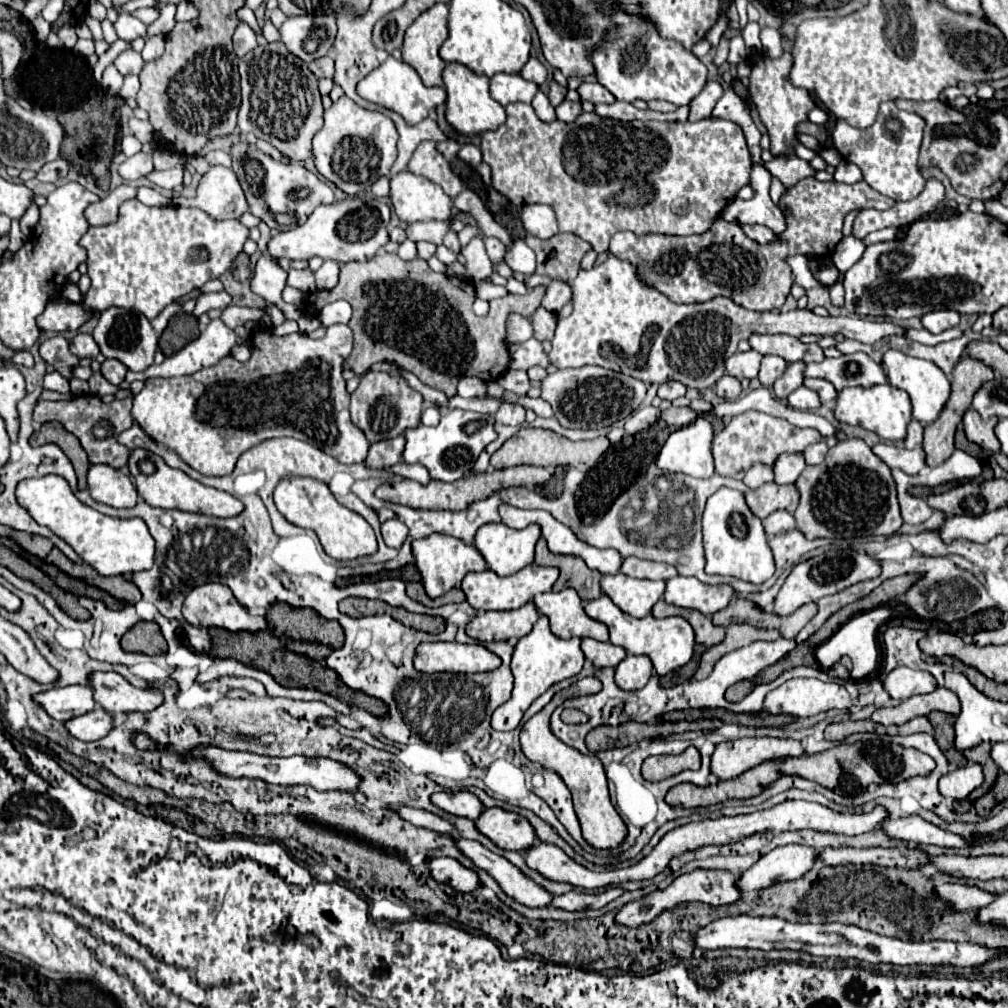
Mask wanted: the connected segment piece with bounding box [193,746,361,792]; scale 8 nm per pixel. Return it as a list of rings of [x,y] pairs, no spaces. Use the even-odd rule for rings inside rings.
[[[215,746],[209,748],[195,748],[193,756],[201,756],[213,762],[215,770],[219,770],[225,776],[233,778],[263,778],[269,784],[281,784],[281,786],[295,786],[305,784],[319,792],[327,790],[341,790],[341,792],[357,792],[361,784],[361,776],[345,766],[343,762],[335,762],[329,758],[305,758],[305,756],[291,756],[291,758],[271,758],[271,756],[259,756],[251,752],[231,752],[231,750],[219,750]]]

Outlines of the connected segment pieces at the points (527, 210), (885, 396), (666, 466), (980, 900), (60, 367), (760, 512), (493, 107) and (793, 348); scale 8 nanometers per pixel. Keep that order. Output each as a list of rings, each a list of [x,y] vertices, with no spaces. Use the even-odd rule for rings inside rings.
[[[529,204],[521,210],[521,222],[525,230],[537,238],[551,238],[559,232],[557,218],[547,204]]]
[[[873,386],[873,388],[847,388],[841,390],[837,396],[837,406],[835,406],[835,418],[843,424],[851,426],[861,426],[877,436],[891,440],[891,442],[901,442],[907,436],[907,424],[911,420],[911,400],[909,394],[891,386]]]
[[[697,416],[695,422],[675,430],[667,438],[657,458],[657,466],[667,472],[683,472],[695,478],[709,478],[715,474],[711,442],[711,422],[705,416]]]
[[[957,882],[957,884],[939,884],[939,898],[943,898],[945,902],[951,902],[953,910],[969,912],[991,904],[997,896],[983,888]]]
[[[53,336],[43,340],[39,346],[39,354],[65,378],[71,378],[71,368],[79,362],[79,358],[69,352],[69,342],[63,336]]]
[[[769,482],[755,490],[747,490],[745,498],[747,498],[747,504],[751,506],[751,512],[763,520],[771,512],[781,510],[781,508],[795,512],[799,504],[799,490],[795,484],[779,486],[775,482]]]
[[[449,62],[443,70],[443,84],[447,88],[447,120],[461,134],[481,134],[485,130],[495,130],[505,122],[505,108],[491,98],[489,78],[479,76],[459,62]]]
[[[751,334],[749,344],[753,350],[761,354],[775,354],[787,362],[823,362],[825,354],[819,344],[803,344],[799,338],[791,338],[787,334]]]

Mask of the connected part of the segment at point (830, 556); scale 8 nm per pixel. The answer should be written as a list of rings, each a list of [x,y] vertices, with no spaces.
[[[829,550],[827,554],[799,562],[791,570],[791,574],[787,576],[785,584],[781,586],[775,598],[775,614],[779,616],[793,614],[797,608],[801,608],[807,602],[817,602],[823,596],[837,594],[857,582],[877,578],[879,574],[881,574],[881,564],[871,556],[867,556],[863,550]]]

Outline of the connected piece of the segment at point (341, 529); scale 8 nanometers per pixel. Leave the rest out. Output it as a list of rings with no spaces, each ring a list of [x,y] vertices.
[[[303,476],[283,478],[275,488],[275,504],[289,522],[295,522],[301,528],[315,530],[315,534],[319,536],[319,540],[323,544],[323,550],[331,558],[353,560],[353,558],[377,552],[375,532],[369,526],[369,522],[363,516],[359,516],[357,512],[339,504],[325,482],[319,482],[313,478],[303,478]]]

